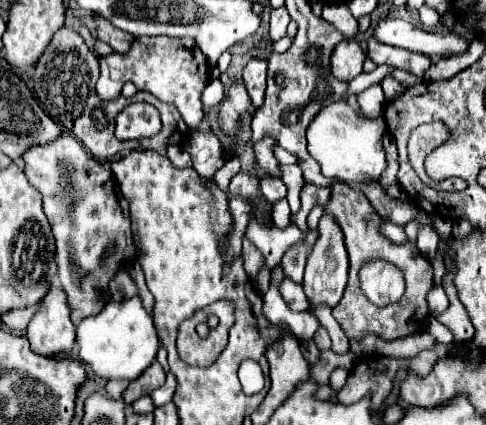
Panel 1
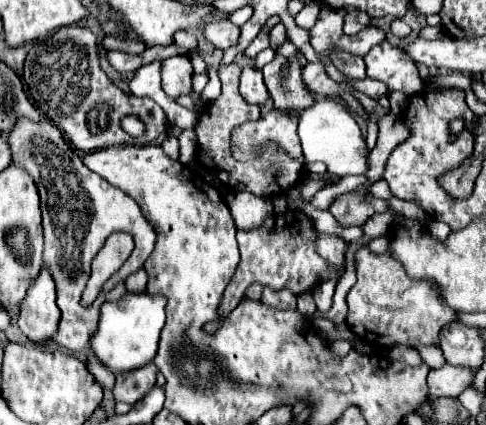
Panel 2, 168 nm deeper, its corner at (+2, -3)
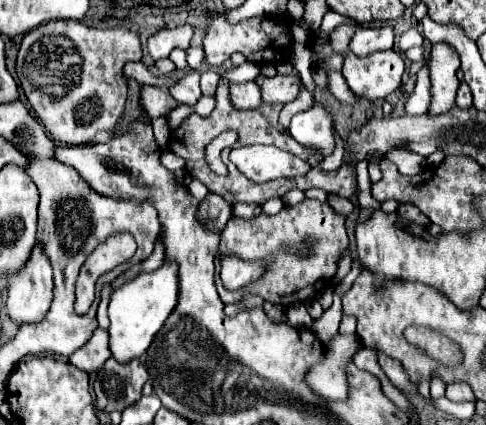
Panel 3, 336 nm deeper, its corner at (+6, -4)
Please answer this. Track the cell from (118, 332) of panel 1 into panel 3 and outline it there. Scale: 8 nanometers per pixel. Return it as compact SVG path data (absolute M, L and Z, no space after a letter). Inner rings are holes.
M175 260L165 262L155 272L141 272L139 276L135 276L133 280L129 280L127 284L123 284L111 294L111 302L109 302L111 340L109 344L111 344L111 352L117 362L139 358L149 348L155 334L161 330L161 326L165 324L173 308L177 306L177 296L179 296L179 288L177 288L177 262Z

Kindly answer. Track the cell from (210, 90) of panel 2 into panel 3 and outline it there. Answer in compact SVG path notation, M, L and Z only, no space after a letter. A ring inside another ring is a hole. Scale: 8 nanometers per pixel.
M189 47L186 49L186 54L189 67L199 67L204 60L202 47Z

